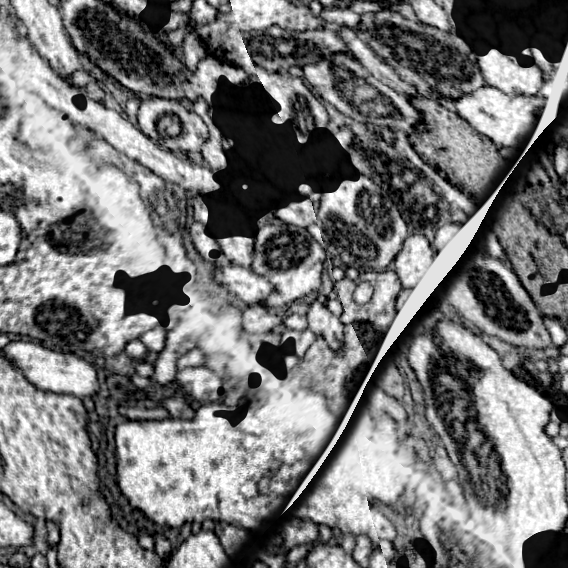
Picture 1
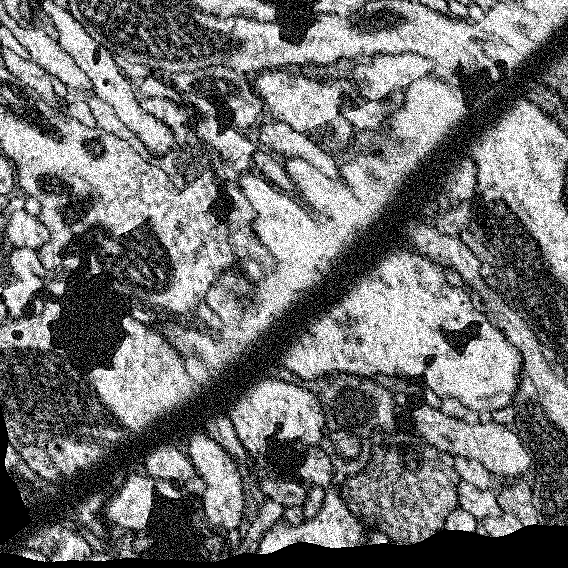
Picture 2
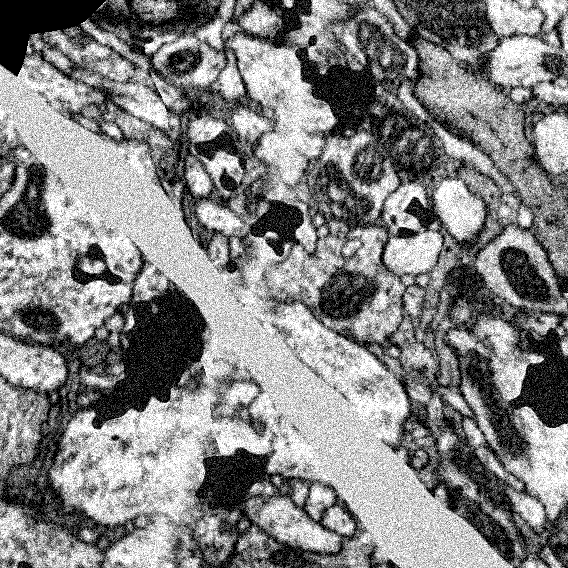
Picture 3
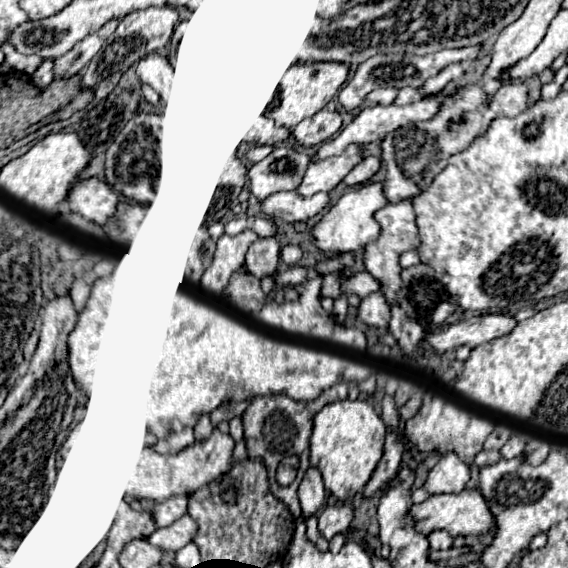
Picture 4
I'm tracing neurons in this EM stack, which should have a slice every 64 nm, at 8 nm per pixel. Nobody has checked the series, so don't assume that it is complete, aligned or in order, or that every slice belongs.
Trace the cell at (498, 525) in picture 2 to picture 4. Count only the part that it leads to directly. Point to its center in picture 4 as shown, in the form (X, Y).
(137, 557)

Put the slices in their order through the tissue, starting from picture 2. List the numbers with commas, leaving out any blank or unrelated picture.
2, 4, 1, 3

